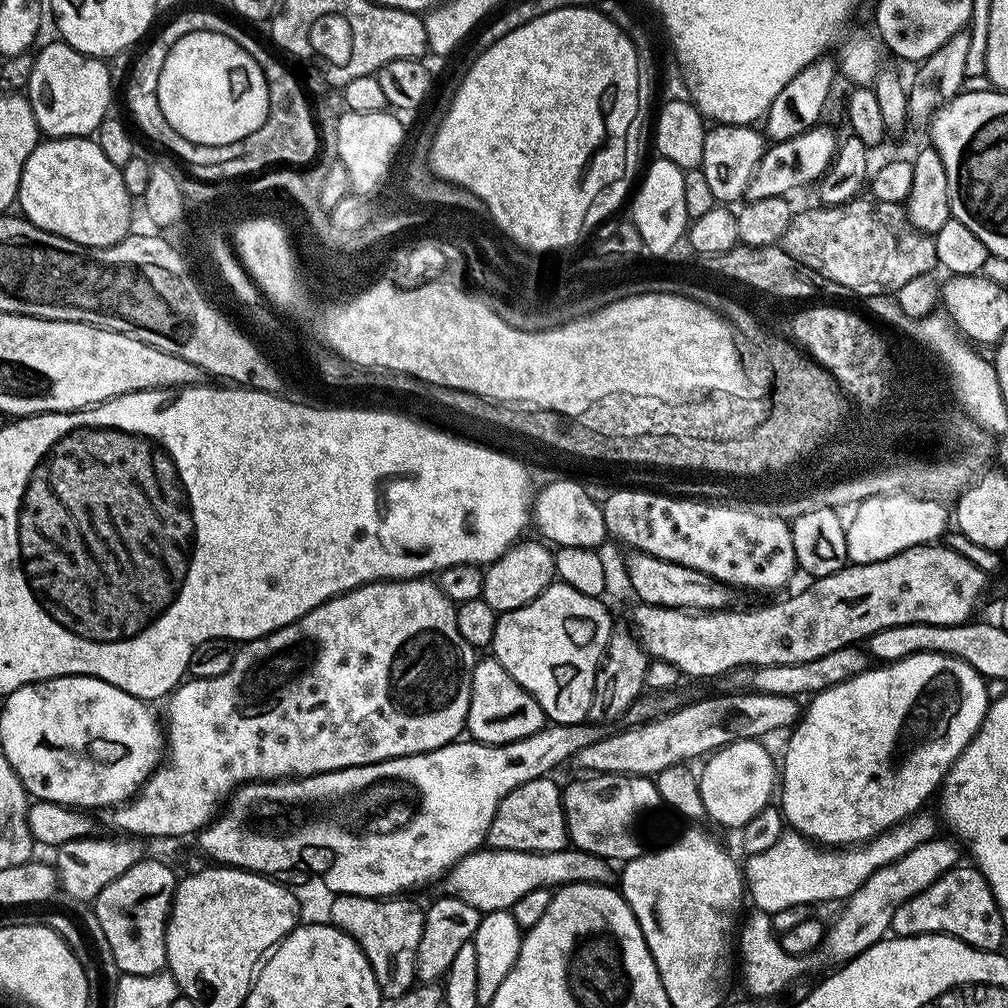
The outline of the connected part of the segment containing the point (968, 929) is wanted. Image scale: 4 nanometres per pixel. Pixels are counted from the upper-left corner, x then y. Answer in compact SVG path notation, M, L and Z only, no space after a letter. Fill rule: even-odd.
M975 866L964 867L952 868L929 888L898 906L891 931L896 936L954 936L975 948L999 949L999 944L1004 940L1006 921L1002 918L998 902L980 869Z

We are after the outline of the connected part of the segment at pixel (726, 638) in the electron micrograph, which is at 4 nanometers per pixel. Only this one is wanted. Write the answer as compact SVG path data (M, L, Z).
M943 543L914 545L884 561L853 564L837 570L828 577L813 579L809 588L797 596L788 596L777 604L764 604L761 608L748 608L745 612L717 610L697 612L686 608L667 608L637 603L632 612L631 627L640 645L654 660L665 660L685 676L720 676L745 666L761 664L797 664L814 662L822 654L851 648L857 642L867 641L878 630L903 624L967 624L973 619L972 611L984 592L986 574L970 558L962 558Z

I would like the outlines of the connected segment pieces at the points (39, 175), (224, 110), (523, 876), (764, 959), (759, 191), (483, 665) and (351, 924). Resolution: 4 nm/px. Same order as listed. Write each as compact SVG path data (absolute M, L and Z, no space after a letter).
M83 136L45 139L26 158L20 179L19 211L34 226L87 248L117 244L133 231L134 200L122 183L120 169L106 158L95 139Z
M195 32L178 38L170 54L166 54L162 74L158 74L158 106L162 106L166 122L170 122L182 138L202 146L226 146L254 134L254 130L266 122L268 87L258 62L254 62L238 42L230 42L230 38L222 34Z
M481 846L455 864L442 881L443 891L449 896L470 902L479 912L502 912L511 910L514 902L532 890L557 888L565 884L603 884L611 881L609 861L580 849L562 851L523 852Z
M752 910L748 917L743 917L742 923L738 928L738 972L744 975L744 984L748 987L747 995L752 998L776 998L784 992L799 976L804 976L816 964L817 957L811 956L795 956L794 954L786 954L786 950L782 950L777 933L772 929L772 917L767 912Z
M817 126L806 130L798 134L798 138L786 138L769 143L750 178L747 199L791 197L792 192L798 191L799 188L804 188L815 180L823 181L829 171L827 168L836 156L836 136L824 127Z
M491 654L485 656L485 660L484 657L477 659L472 671L467 735L480 744L509 744L530 738L530 734L538 734L538 730L546 727L542 706L538 706L534 697L518 686L510 674L506 674L506 666L502 666L502 662L498 662Z
M374 896L331 897L327 919L332 927L340 928L356 943L374 970L380 995L391 1002L406 994L417 983L416 955L418 938L422 938L424 908L408 898L377 898Z

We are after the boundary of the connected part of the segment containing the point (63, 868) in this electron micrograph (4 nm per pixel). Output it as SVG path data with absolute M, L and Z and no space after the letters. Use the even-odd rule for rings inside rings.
M103 834L87 836L74 842L66 842L58 849L55 849L54 867L58 877L59 887L68 896L73 896L76 900L86 900L82 902L95 901L96 896L114 878L126 874L130 866L134 866L139 860L145 859L146 852L139 839L129 838L127 835L116 836L117 840L107 840Z

